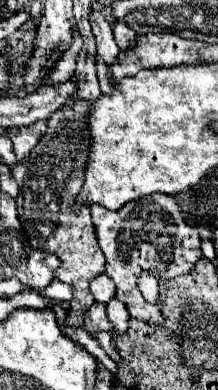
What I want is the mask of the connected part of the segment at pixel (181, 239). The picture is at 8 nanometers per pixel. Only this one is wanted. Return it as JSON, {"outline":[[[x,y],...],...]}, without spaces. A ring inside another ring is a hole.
{"outline":[[[155,193],[141,201],[131,201],[117,211],[109,211],[101,205],[91,205],[91,215],[99,235],[99,245],[107,259],[107,275],[117,285],[117,299],[125,303],[131,317],[141,319],[149,325],[163,325],[165,315],[161,313],[159,303],[149,303],[143,299],[137,287],[137,279],[141,271],[153,273],[159,283],[189,273],[189,269],[193,269],[197,259],[201,257],[199,255],[201,237],[197,233],[197,227],[185,219],[185,213],[181,211],[177,199],[165,193]],[[195,243],[197,243],[197,253],[189,255],[191,251],[195,251]]]}

